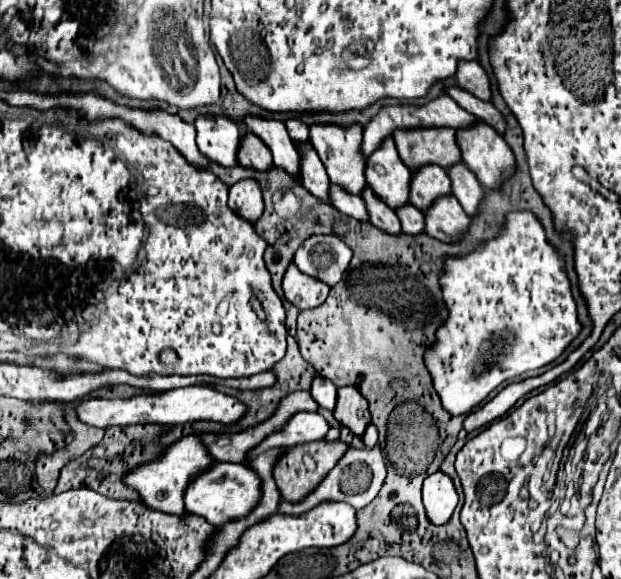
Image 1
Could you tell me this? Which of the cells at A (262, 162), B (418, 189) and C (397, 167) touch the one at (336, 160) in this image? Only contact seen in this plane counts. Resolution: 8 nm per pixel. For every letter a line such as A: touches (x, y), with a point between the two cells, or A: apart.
A: apart
B: apart
C: touches (364, 172)

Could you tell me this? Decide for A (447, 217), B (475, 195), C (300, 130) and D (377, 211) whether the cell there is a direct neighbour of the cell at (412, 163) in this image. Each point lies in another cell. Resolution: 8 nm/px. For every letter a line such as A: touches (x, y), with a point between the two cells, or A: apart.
A: apart
B: touches (455, 165)
C: apart
D: apart

